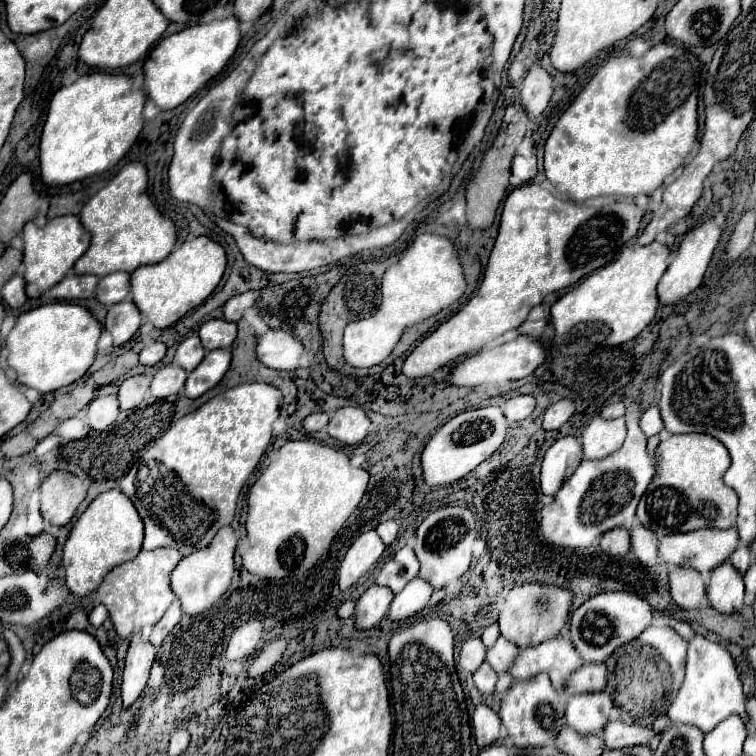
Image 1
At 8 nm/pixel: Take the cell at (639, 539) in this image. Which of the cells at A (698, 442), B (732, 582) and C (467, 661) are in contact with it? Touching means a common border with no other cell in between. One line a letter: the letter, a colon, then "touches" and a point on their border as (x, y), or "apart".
A: touches (648, 528)
B: apart
C: apart

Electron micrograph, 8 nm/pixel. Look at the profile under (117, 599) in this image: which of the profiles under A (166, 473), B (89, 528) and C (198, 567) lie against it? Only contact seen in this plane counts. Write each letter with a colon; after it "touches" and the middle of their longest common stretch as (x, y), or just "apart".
A: touches (162, 547)
B: touches (112, 569)
C: touches (171, 574)

